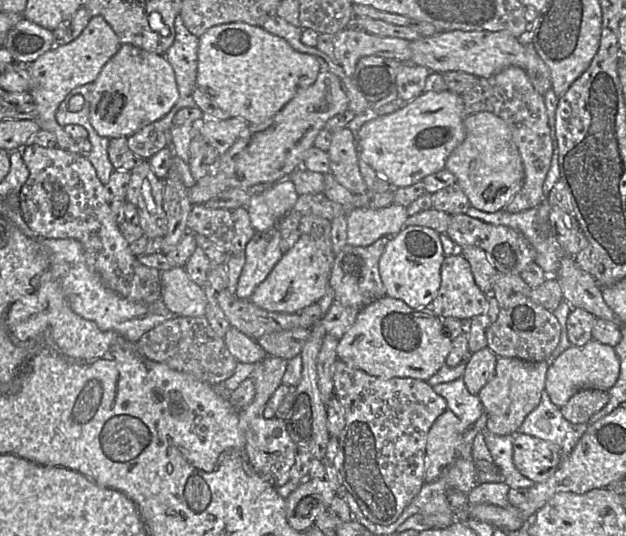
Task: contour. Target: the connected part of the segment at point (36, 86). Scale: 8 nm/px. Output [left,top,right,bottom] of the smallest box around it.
[28,16,121,152]

